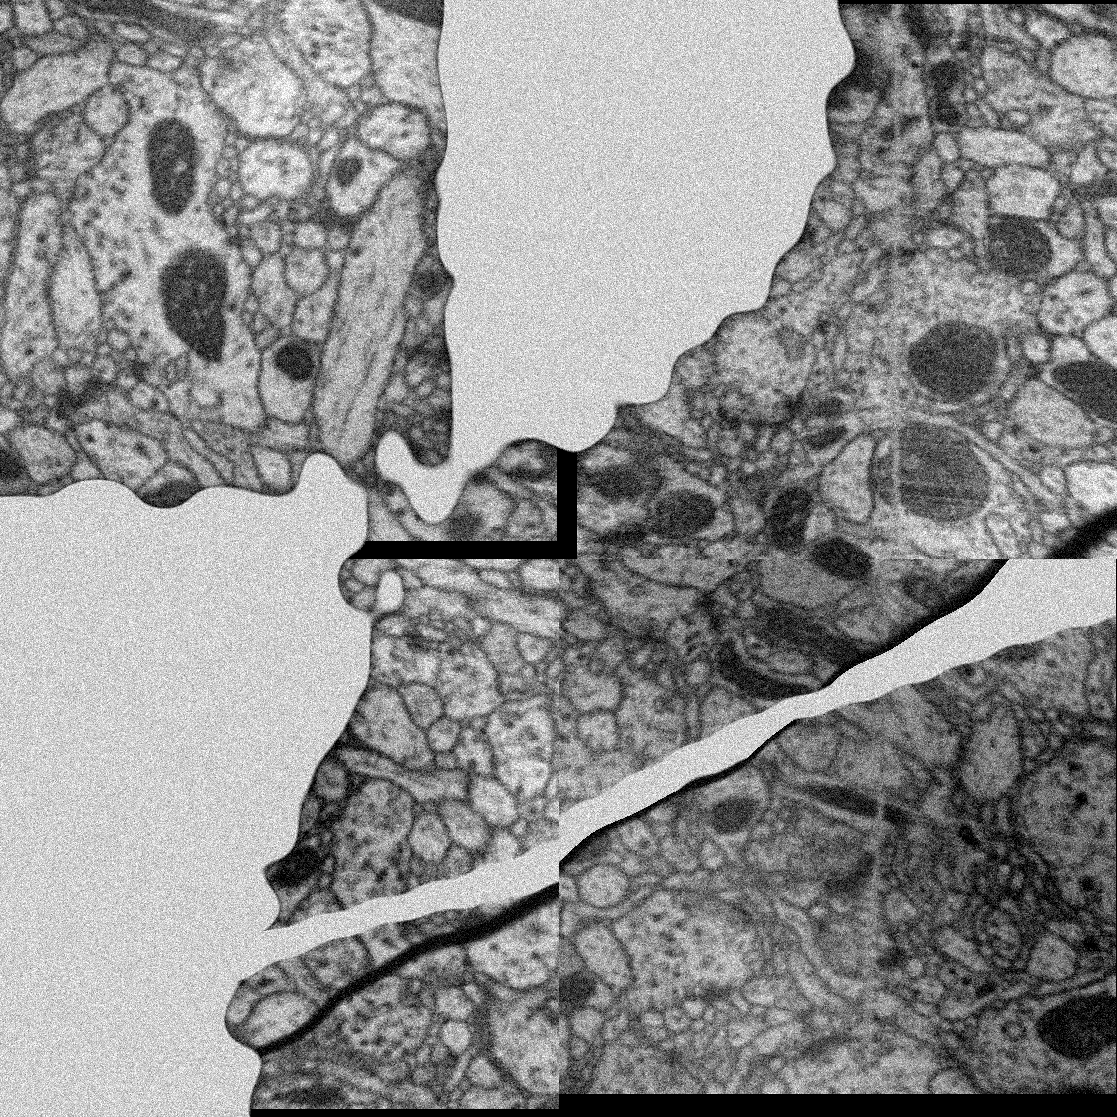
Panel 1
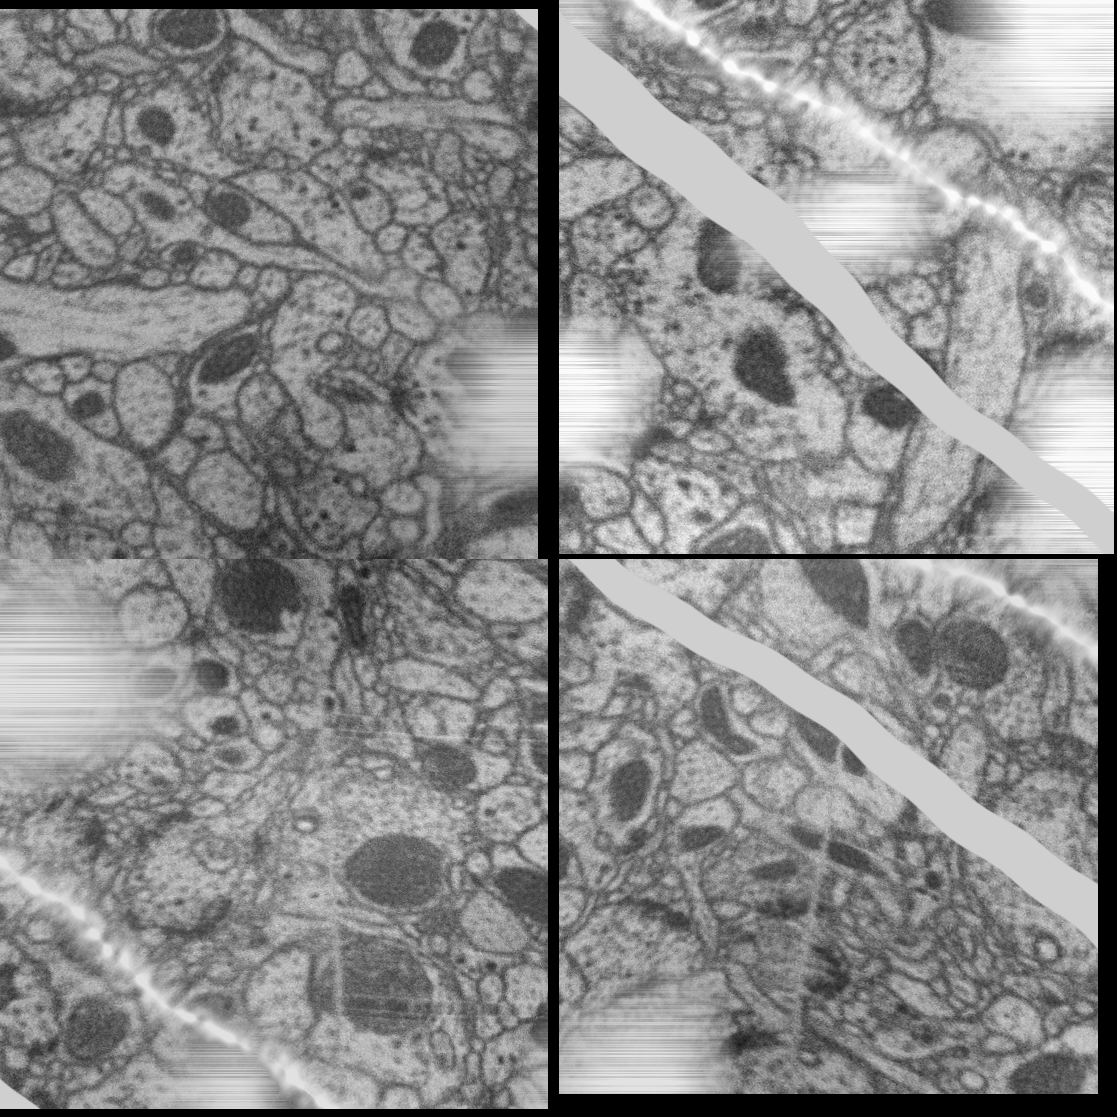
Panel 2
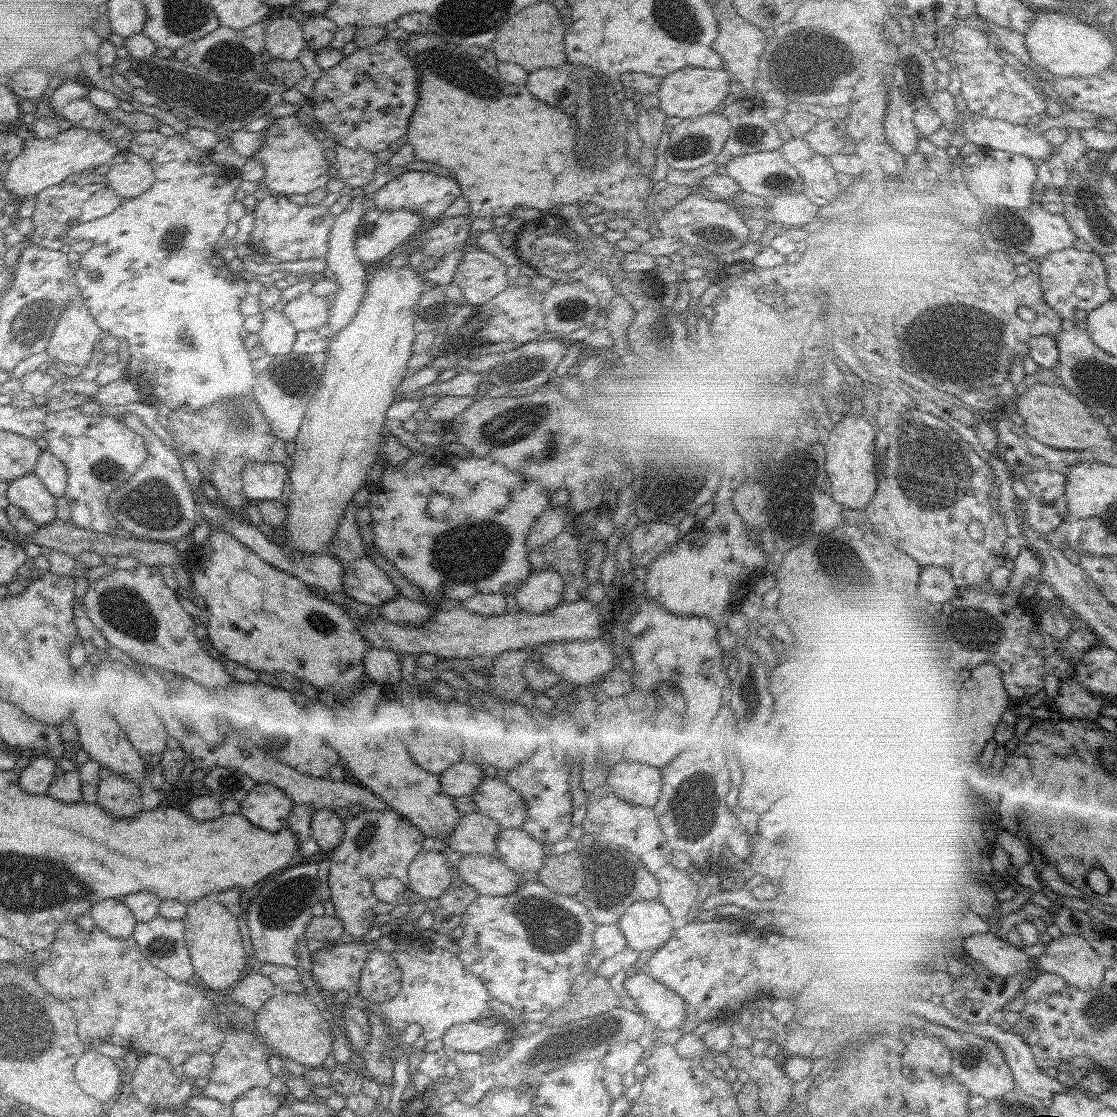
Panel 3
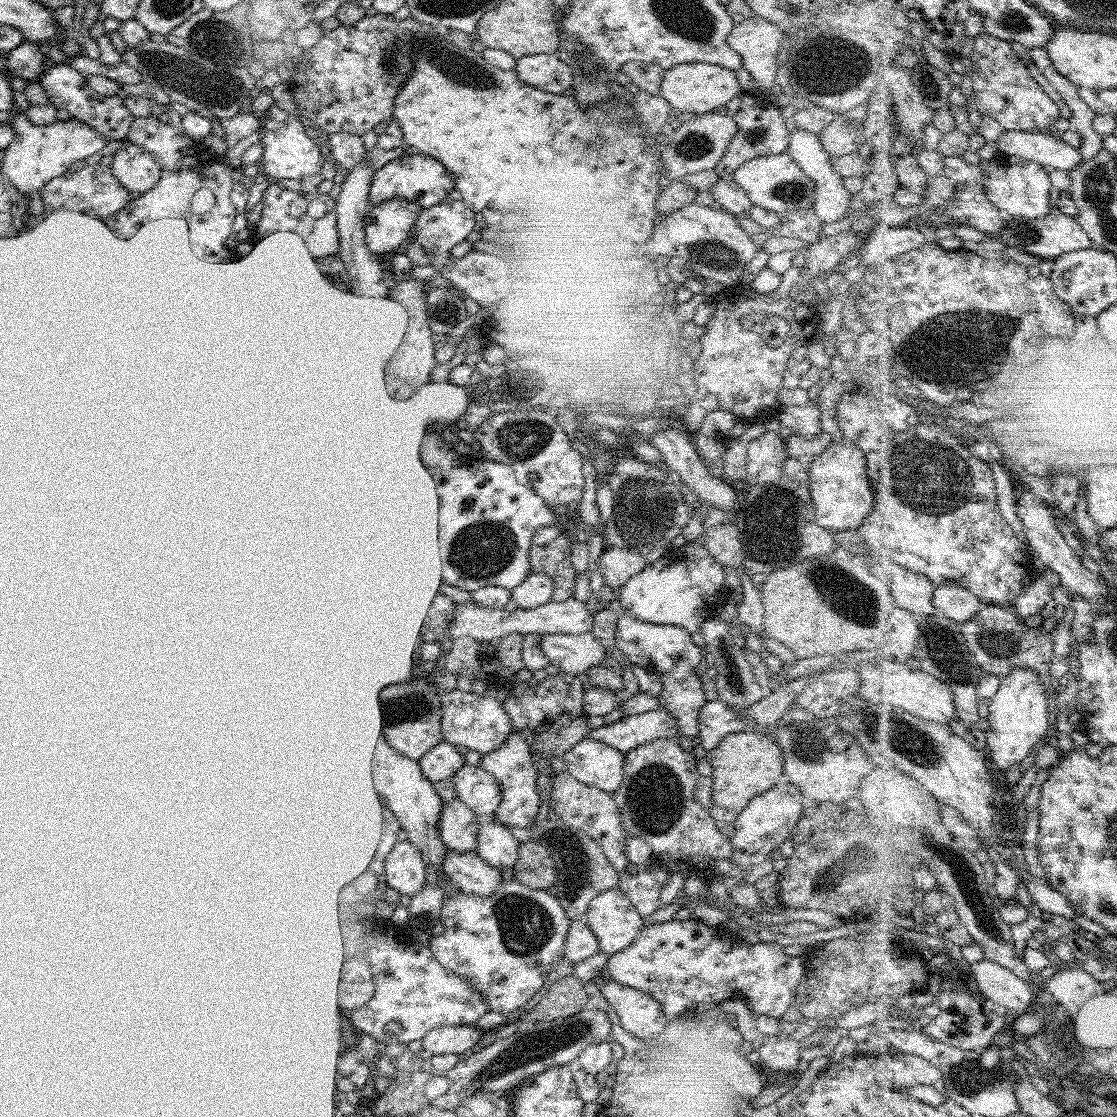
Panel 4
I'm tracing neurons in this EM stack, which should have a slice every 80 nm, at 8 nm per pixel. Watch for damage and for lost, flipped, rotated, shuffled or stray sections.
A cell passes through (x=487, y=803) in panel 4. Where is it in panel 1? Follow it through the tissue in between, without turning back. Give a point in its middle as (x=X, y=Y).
(x=473, y=755)

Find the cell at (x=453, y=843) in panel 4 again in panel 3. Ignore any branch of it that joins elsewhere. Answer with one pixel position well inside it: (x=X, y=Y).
(x=475, y=836)

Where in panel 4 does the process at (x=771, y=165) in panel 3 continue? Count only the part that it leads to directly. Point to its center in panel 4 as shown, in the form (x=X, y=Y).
(x=776, y=183)

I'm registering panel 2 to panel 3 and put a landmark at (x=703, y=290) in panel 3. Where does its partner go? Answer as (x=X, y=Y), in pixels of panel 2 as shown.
(x=138, y=845)

